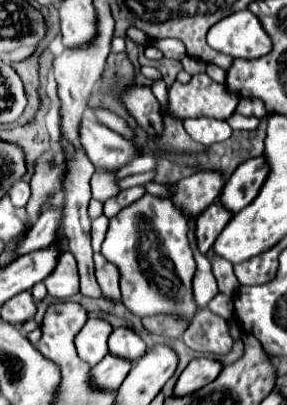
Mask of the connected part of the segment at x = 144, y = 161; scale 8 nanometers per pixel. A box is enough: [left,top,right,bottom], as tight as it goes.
[115,155,157,179]

